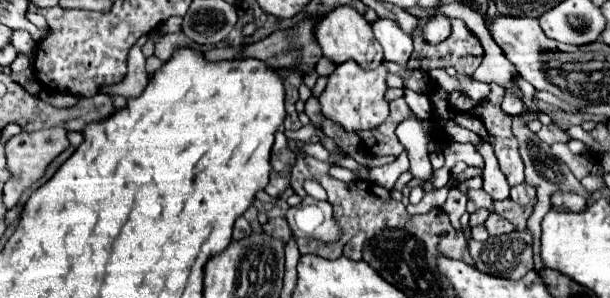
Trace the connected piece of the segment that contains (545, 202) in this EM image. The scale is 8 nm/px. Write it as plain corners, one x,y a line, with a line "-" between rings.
522,112
522,114
514,116
514,136
520,142
520,156
522,156
522,162
526,166
526,182
532,184
532,186
536,186
536,190
538,190
538,204
536,204
532,216
528,218
528,232
534,236
534,270
536,272
540,272
544,268
542,258
538,256
538,252
540,252
540,222
542,222
544,214
550,210
550,196
554,192
558,192
558,190
568,190
568,192
576,192
576,194
584,196
586,200
592,198
592,194
574,178
574,174
570,172
570,168
552,154
550,146
544,144
542,140
538,140
538,136
534,132
530,132
528,128
524,128
524,120
536,120
538,114
540,112

